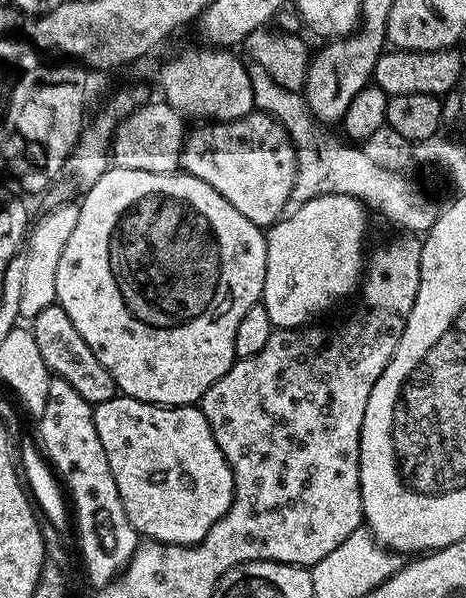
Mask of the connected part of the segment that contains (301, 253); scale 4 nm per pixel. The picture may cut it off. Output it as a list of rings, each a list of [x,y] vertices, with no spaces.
[[[343,194],[319,196],[312,203],[300,206],[294,216],[282,218],[268,229],[267,270],[263,303],[274,329],[306,327],[320,312],[325,312],[336,300],[358,291],[367,264],[365,231],[369,228],[370,213],[364,203]]]

